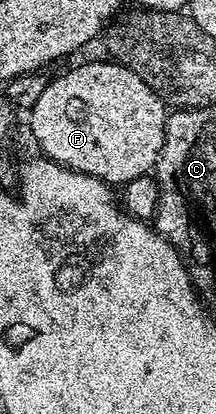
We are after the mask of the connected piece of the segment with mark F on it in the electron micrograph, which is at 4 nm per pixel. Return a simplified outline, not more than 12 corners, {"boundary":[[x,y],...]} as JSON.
{"boundary":[[83,63],[29,112],[46,158],[108,185],[154,172],[169,107]]}

